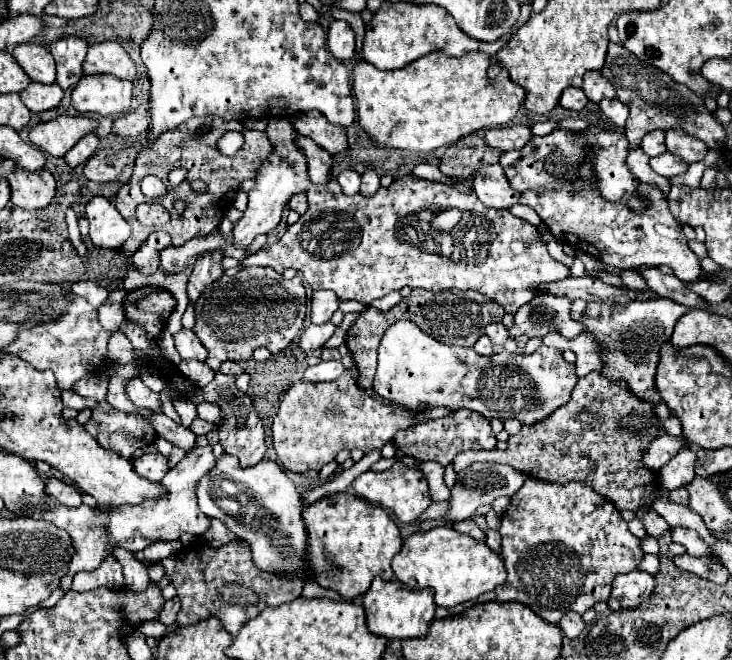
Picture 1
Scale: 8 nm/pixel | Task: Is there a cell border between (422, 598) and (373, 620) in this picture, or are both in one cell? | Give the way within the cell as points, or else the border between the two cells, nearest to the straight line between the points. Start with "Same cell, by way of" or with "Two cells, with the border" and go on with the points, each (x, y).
Same cell, by way of (382, 612)

